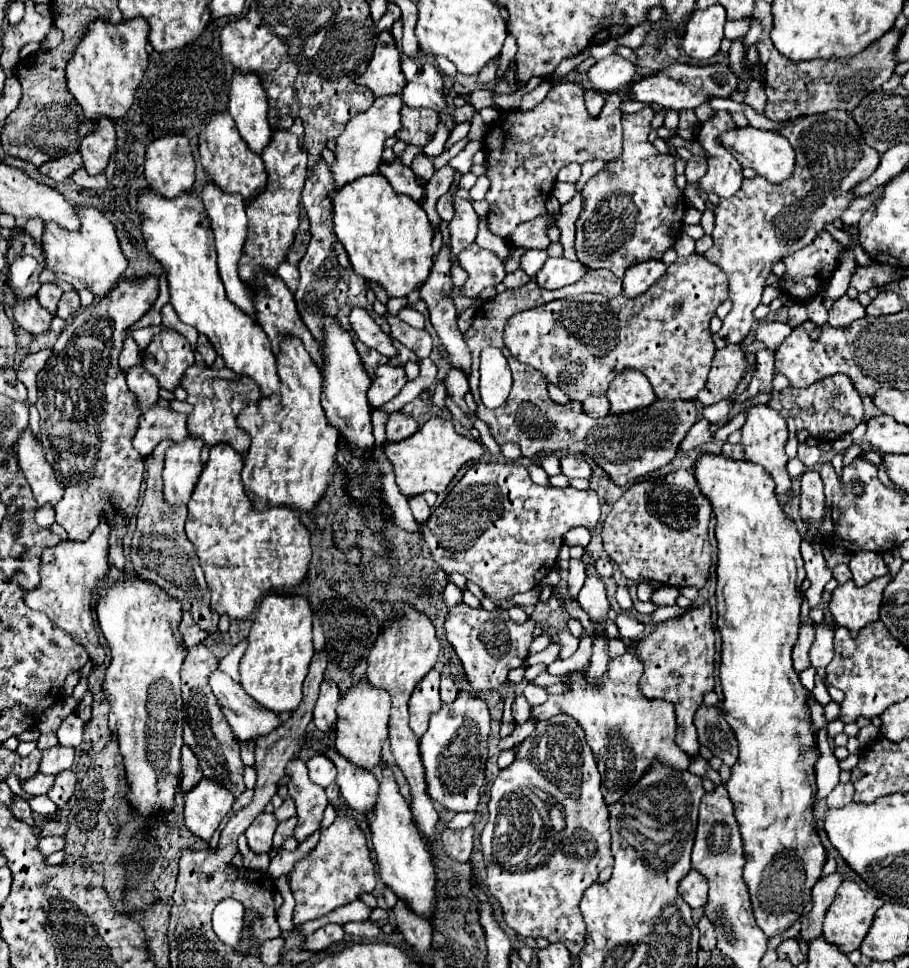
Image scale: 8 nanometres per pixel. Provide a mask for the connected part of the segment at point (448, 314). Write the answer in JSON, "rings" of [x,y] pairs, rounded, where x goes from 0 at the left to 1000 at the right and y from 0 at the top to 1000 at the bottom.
{"rings":[[[486,254],[484,256],[484,262],[480,264],[480,271],[477,271],[477,277],[471,285],[471,289],[466,291],[466,295],[462,298],[462,308],[469,312],[471,316],[471,322],[473,322],[473,331],[475,331],[475,337],[477,341],[482,343],[495,372],[497,372],[497,378],[510,382],[513,386],[517,384],[517,364],[515,364],[515,357],[502,337],[502,316],[499,316],[499,308],[497,308],[497,285],[495,285],[495,277],[497,277],[497,256],[495,254]]]}

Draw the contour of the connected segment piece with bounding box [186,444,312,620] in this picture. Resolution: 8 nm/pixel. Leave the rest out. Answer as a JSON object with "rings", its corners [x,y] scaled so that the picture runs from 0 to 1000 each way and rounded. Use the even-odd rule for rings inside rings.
{"rings":[[[251,459],[231,465],[220,498],[207,519],[205,552],[213,562],[233,612],[233,630],[255,640],[271,640],[286,618],[308,607],[323,607],[339,595],[343,579],[341,550],[319,525],[279,529],[264,496],[266,473]]]}

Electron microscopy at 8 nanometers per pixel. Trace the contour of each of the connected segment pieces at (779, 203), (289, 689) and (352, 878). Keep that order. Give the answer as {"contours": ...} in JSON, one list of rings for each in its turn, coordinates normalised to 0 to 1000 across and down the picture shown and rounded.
{"contours":[[[[915,114],[909,118],[900,118],[900,120],[876,122],[858,138],[862,138],[869,145],[871,153],[876,155],[876,178],[869,186],[849,190],[849,188],[832,182],[827,186],[818,186],[814,196],[807,202],[792,207],[790,213],[777,209],[777,213],[785,219],[788,233],[783,240],[785,254],[774,260],[774,267],[779,267],[783,273],[788,273],[796,279],[796,283],[801,285],[803,310],[805,310],[805,320],[794,331],[792,343],[783,345],[788,360],[796,360],[801,355],[814,355],[823,347],[827,333],[829,333],[827,322],[836,314],[843,287],[849,283],[849,275],[854,271],[858,271],[862,264],[871,262],[873,258],[882,258],[884,254],[893,252],[893,246],[898,246],[898,242],[904,242],[909,231],[924,225],[926,219],[939,207],[937,194],[944,192],[946,188],[955,186],[968,167],[966,157],[950,147],[942,126],[928,114]]],[[[293,616],[273,655],[273,671],[264,682],[271,717],[304,738],[321,736],[332,725],[332,707],[343,680],[343,630],[339,620],[334,616]]],[[[372,843],[360,856],[353,858],[350,874],[328,888],[319,901],[319,917],[326,930],[323,955],[334,955],[365,942],[372,936],[385,934],[396,924],[409,921],[411,915],[411,893],[407,888],[400,862],[392,853],[389,845]]]]}

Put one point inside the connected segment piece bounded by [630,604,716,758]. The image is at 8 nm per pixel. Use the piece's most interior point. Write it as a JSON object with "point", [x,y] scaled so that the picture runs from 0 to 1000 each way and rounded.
{"point":[746,678]}

